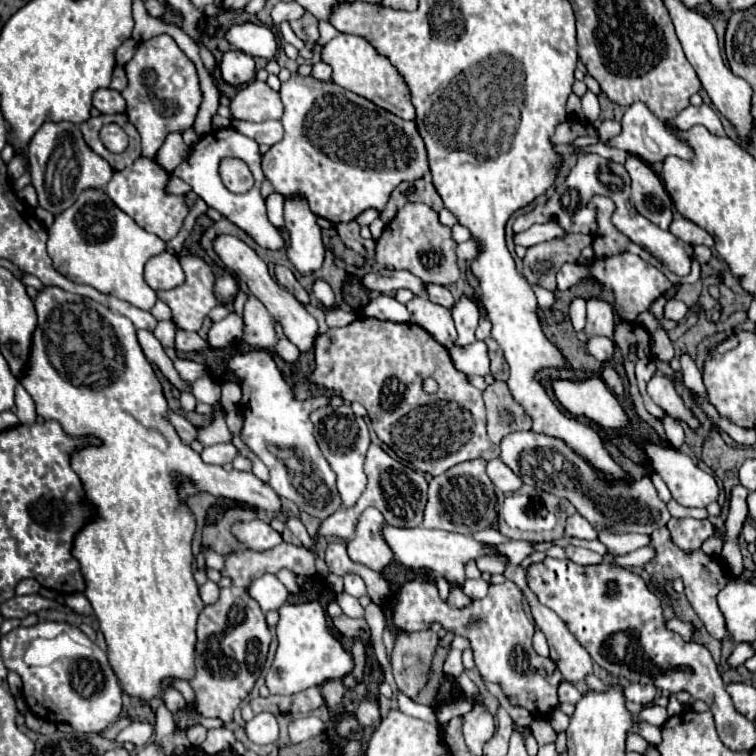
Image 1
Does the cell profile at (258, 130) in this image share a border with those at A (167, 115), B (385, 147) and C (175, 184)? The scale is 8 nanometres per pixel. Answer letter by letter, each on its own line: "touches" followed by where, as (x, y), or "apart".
A: apart
B: touches (283, 133)
C: apart

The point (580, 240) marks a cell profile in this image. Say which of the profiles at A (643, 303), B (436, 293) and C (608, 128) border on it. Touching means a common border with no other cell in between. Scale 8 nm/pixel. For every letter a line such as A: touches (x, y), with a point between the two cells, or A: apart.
A: touches (558, 271)
B: apart
C: apart

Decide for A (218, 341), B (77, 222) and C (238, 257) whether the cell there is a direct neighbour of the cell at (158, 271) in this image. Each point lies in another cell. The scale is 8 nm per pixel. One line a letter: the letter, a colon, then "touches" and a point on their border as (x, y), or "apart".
A: apart
B: touches (143, 272)
C: apart

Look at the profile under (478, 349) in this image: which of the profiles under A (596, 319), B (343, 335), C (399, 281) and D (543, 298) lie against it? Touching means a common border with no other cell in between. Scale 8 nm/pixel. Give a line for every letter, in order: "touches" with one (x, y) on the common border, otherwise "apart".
A: apart
B: touches (454, 364)
C: apart
D: apart

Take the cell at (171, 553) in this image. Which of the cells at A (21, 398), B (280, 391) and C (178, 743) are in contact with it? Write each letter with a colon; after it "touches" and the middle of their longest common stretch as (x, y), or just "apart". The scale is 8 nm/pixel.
A: touches (32, 399)
B: touches (274, 490)
C: touches (166, 705)

